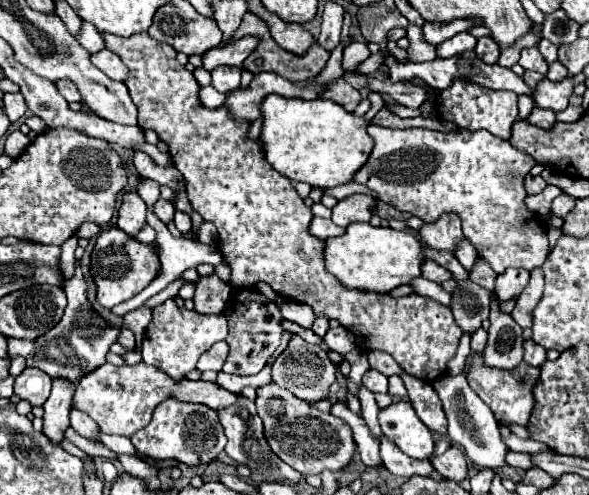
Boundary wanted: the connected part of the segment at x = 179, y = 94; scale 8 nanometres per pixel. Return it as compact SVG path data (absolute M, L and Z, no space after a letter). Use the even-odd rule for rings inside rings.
M146 32L134 34L130 38L106 36L104 40L106 48L110 52L116 52L130 68L130 76L124 84L128 86L130 96L138 106L138 124L144 130L156 130L158 136L168 142L170 156L188 182L186 194L192 208L206 222L212 222L218 228L218 248L230 264L232 284L246 288L254 286L256 282L266 282L280 296L308 304L314 314L336 318L356 336L358 348L388 352L406 374L416 376L424 382L434 382L438 376L446 374L446 364L456 356L458 340L462 336L462 328L458 328L450 308L420 294L390 298L388 294L348 290L338 284L338 280L330 276L324 268L324 242L306 232L312 220L312 210L296 194L290 180L278 176L278 172L274 172L274 168L270 168L266 160L262 160L262 148L258 148L256 140L250 140L246 136L250 124L242 124L242 120L230 120L226 116L226 108L204 108L198 102L198 82L194 80L192 72L176 62L176 52L174 48L170 48L170 44L158 44L156 40L150 40Z

